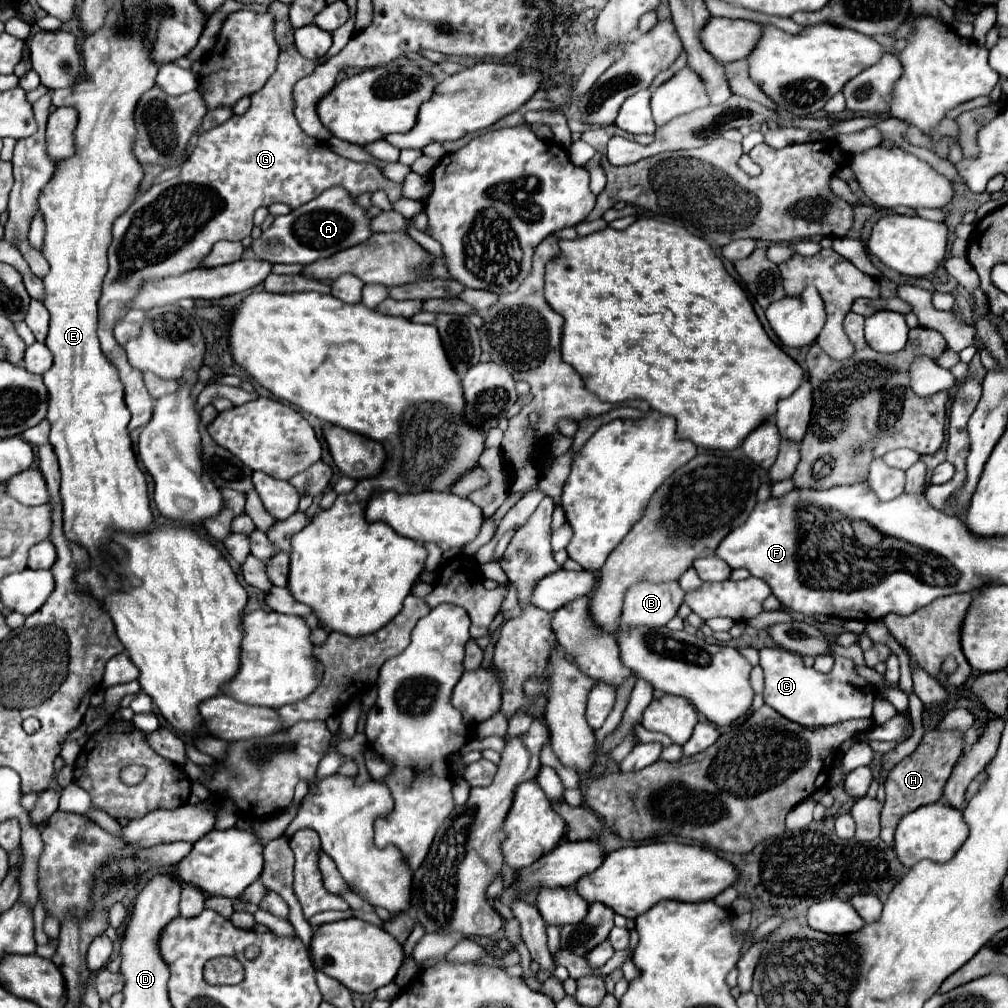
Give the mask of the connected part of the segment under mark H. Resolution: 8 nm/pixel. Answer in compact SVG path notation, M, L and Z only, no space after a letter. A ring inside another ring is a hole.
M931 729L923 741L919 743L919 747L915 749L913 755L905 757L903 761L899 761L887 775L885 779L885 805L881 811L881 839L887 841L887 845L893 847L893 835L897 829L897 823L901 821L901 817L905 813L915 811L921 805L929 805L935 803L943 797L943 787L951 775L953 765L957 763L957 759L963 753L963 741L961 741L961 733L957 731L937 731Z

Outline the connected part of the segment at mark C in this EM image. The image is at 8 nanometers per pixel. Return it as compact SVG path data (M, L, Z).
M763 647L759 649L759 665L765 673L765 705L799 725L835 725L845 719L869 718L872 715L875 689L865 677L857 675L855 663L847 657L837 657L829 673L819 673L813 667L805 667L803 657L793 651L783 647Z

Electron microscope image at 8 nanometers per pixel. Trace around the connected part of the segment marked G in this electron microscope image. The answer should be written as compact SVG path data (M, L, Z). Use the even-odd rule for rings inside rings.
M291 45L281 51L277 71L269 77L269 81L263 85L263 89L251 93L251 107L241 117L231 117L219 127L213 127L211 131L205 131L199 135L197 145L193 153L187 157L187 161L181 167L179 181L169 179L165 183L151 185L147 191L143 191L137 201L113 223L113 243L109 247L109 273L103 281L103 295L99 301L99 341L103 353L117 365L121 383L125 385L125 403L131 411L131 423L129 431L145 425L151 419L153 413L153 399L149 397L143 373L129 365L123 345L119 345L113 337L113 327L127 315L129 305L133 303L139 289L145 285L145 281L151 279L163 279L187 273L201 263L201 259L211 251L211 247L225 239L225 241L241 241L243 237L251 235L253 229L253 213L259 207L269 207L273 203L285 203L291 209L297 209L299 205L311 201L319 193L331 187L343 187L353 197L359 197L361 193L373 193L377 189L383 189L389 195L389 201L395 201L401 197L401 183L393 183L383 177L383 173L373 163L355 163L351 159L345 159L337 153L333 153L329 147L319 147L321 143L315 141L315 137L307 137L293 115L293 87L299 79L311 75L317 65L321 65L323 59L303 59L297 49Z

